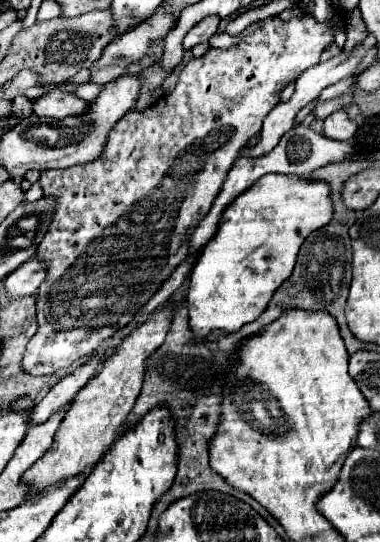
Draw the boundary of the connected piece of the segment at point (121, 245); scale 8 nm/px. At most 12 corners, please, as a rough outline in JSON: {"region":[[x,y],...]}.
{"region":[[267,18],[41,170],[23,368],[123,330],[283,86],[333,42]]}

